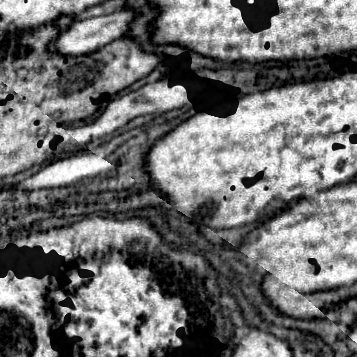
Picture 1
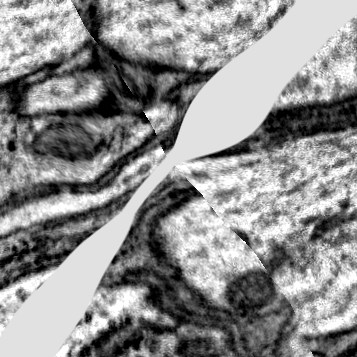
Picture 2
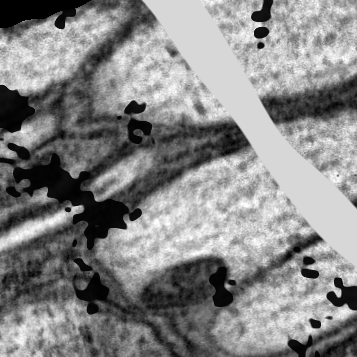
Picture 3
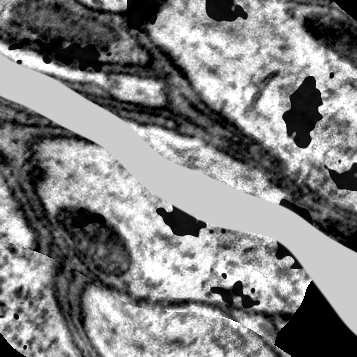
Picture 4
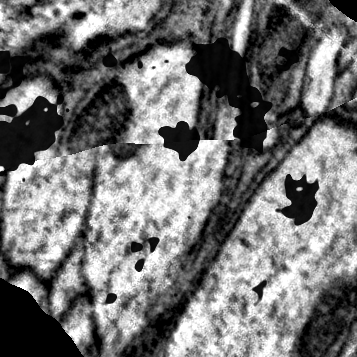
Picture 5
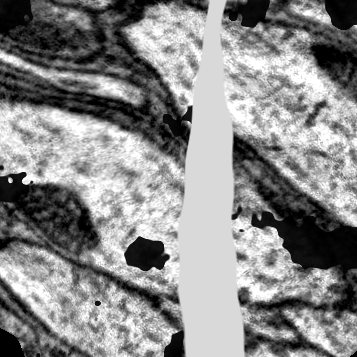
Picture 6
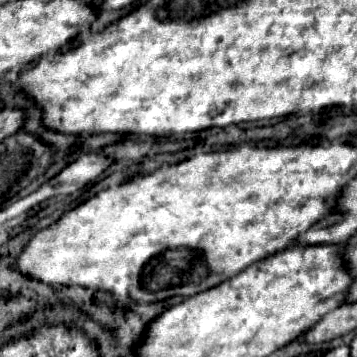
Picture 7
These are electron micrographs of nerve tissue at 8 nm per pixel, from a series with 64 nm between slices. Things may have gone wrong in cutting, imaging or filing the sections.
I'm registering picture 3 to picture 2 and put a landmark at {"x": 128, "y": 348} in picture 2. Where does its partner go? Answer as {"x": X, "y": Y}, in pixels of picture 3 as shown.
{"x": 82, "y": 339}

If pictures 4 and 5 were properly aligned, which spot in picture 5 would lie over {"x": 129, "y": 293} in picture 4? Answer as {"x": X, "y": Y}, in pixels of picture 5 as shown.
{"x": 94, "y": 168}

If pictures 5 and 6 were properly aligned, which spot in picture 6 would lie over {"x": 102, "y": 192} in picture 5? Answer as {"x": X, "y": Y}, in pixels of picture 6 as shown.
{"x": 128, "y": 275}

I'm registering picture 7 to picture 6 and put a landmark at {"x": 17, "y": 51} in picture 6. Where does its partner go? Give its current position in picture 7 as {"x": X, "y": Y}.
{"x": 28, "y": 193}

